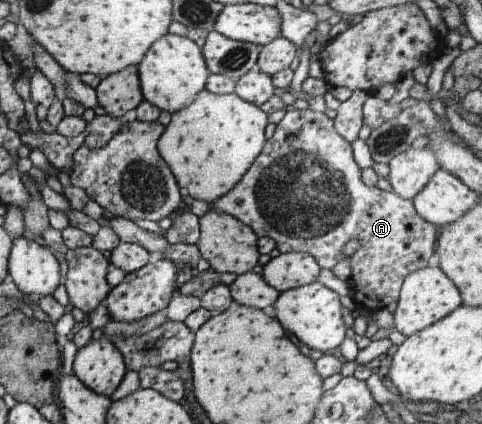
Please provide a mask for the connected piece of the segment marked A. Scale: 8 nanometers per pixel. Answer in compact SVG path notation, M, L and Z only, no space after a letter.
M309 108L287 110L271 138L266 139L253 165L233 189L211 206L246 223L259 237L273 238L281 254L310 253L323 269L332 269L346 258L343 246L347 241L360 240L359 249L348 259L353 271L350 285L357 296L357 307L372 315L398 301L402 283L412 271L427 267L427 261L435 251L437 227L420 217L412 200L404 200L377 186L365 185L361 176L362 169L354 160L351 144L336 132L331 118Z

